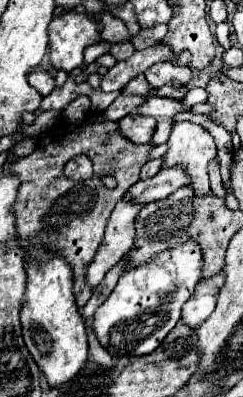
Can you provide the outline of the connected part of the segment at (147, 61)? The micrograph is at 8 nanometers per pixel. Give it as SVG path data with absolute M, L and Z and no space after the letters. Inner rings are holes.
M165 43L137 51L133 57L125 59L125 61L117 61L115 67L111 67L105 73L105 77L99 85L99 91L105 91L105 93L121 91L131 79L135 79L139 73L143 73L145 69L149 69L151 65L155 65L159 61L171 61L171 49Z

